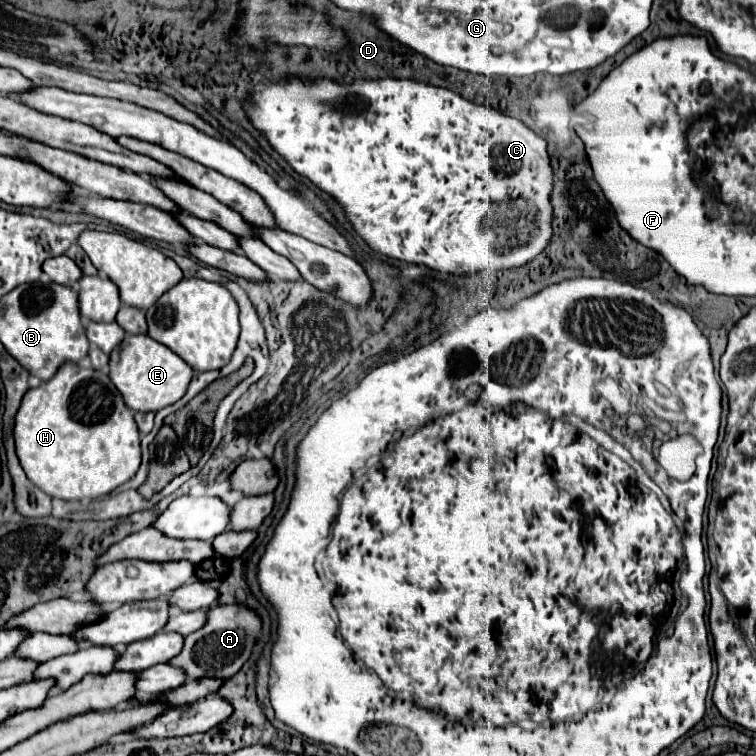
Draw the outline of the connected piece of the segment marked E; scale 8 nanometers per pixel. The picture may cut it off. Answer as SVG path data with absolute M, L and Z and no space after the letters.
M146 334L126 336L110 354L110 380L124 398L124 404L134 412L156 412L164 406L174 404L184 396L188 380L194 370L170 348L152 340Z

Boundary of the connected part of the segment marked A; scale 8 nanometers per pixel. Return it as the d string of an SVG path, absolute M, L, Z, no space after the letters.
M230 604L230 606L216 606L210 610L206 624L192 632L190 636L184 638L184 648L178 656L174 656L168 664L182 668L186 678L190 680L200 680L200 678L220 678L220 680L228 680L232 678L242 664L250 658L252 646L260 634L260 618L240 606L240 604Z

